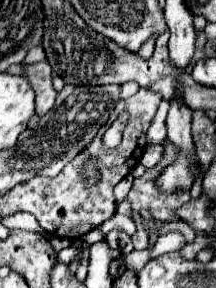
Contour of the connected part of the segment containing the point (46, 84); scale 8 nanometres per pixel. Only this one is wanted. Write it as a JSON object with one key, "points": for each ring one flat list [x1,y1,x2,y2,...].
{"points":[[47,60,37,62,37,64,29,64,25,70,25,76,29,78,33,90,35,90,35,104,37,104,37,114,43,116,47,114,53,104,55,104,55,96,57,90,51,84,51,66]]}

